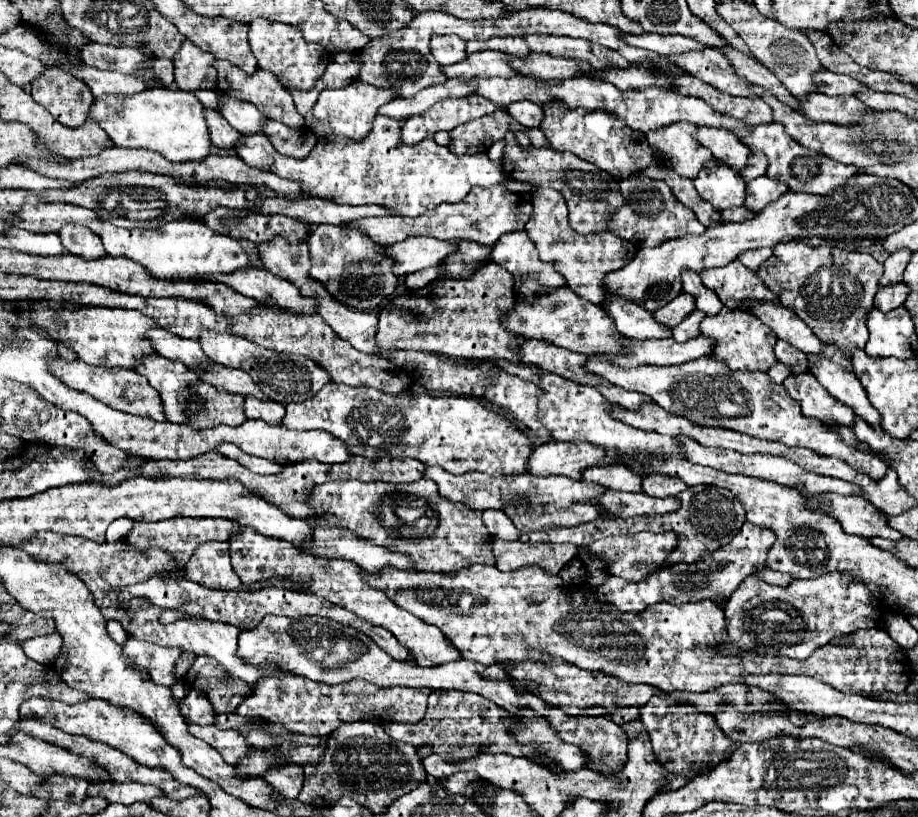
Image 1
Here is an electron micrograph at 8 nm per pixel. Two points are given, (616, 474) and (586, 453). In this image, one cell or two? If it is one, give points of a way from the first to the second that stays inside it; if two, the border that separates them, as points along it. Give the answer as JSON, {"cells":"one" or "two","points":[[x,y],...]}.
{"cells":"two","points":[[581,480],[584,470],[588,470],[589,467],[606,466],[606,464],[620,462]]}

